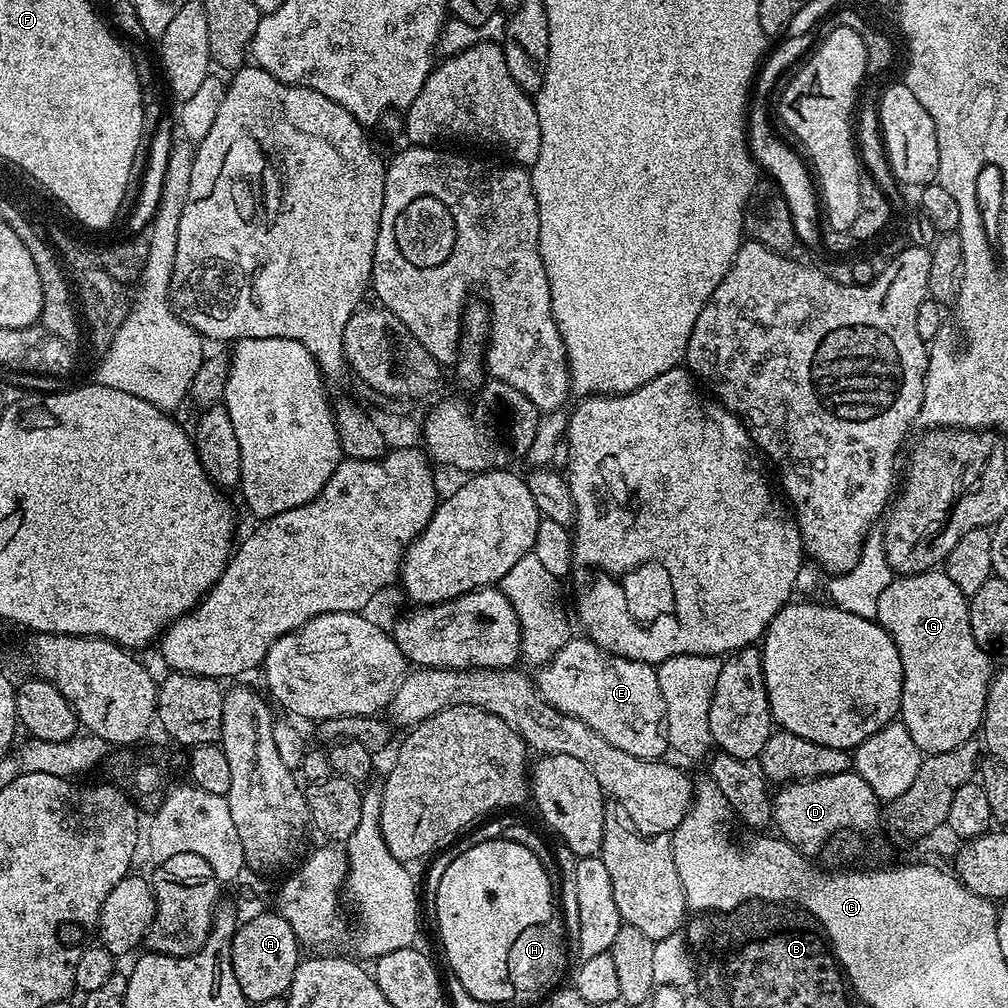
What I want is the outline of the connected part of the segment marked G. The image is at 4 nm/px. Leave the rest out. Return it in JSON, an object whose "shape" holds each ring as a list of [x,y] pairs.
{"shape":[[[943,570],[896,576],[878,598],[875,621],[887,630],[890,638],[894,638],[898,654],[902,658],[899,719],[906,726],[914,746],[918,746],[921,753],[929,756],[954,750],[954,746],[962,746],[962,742],[973,739],[981,731],[984,723],[986,694],[992,681],[994,665],[988,657],[991,655],[985,648],[978,646],[970,630],[968,601],[969,597],[964,596],[962,590],[954,586],[954,582],[950,582],[948,573]]]}

